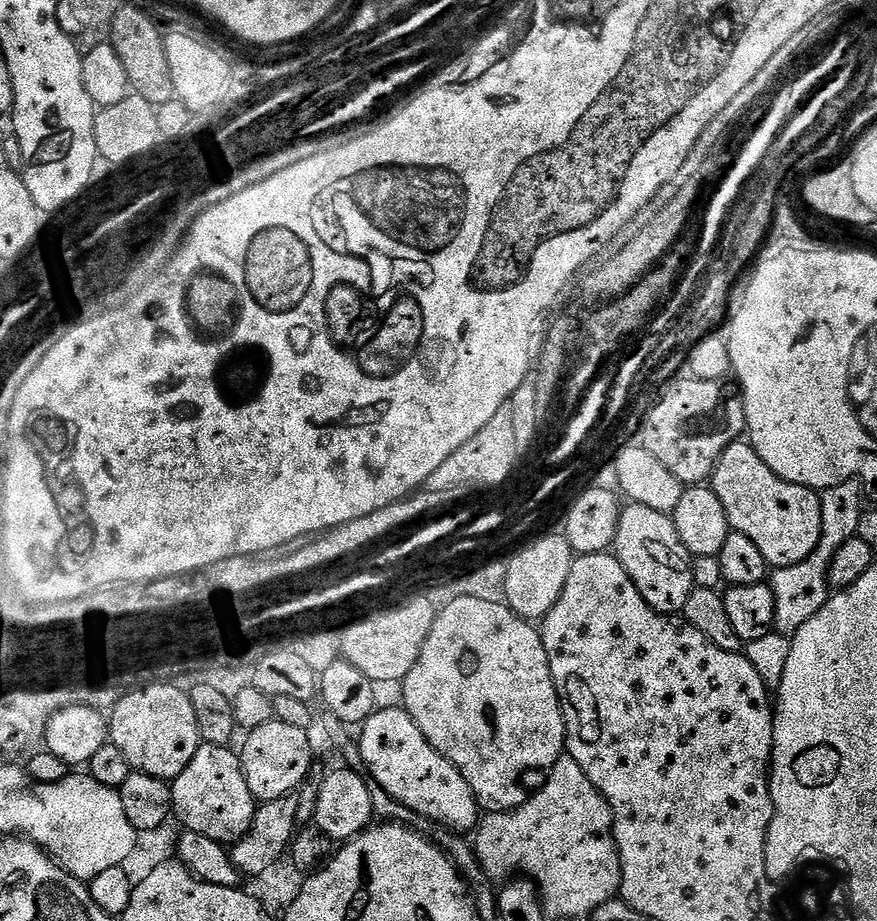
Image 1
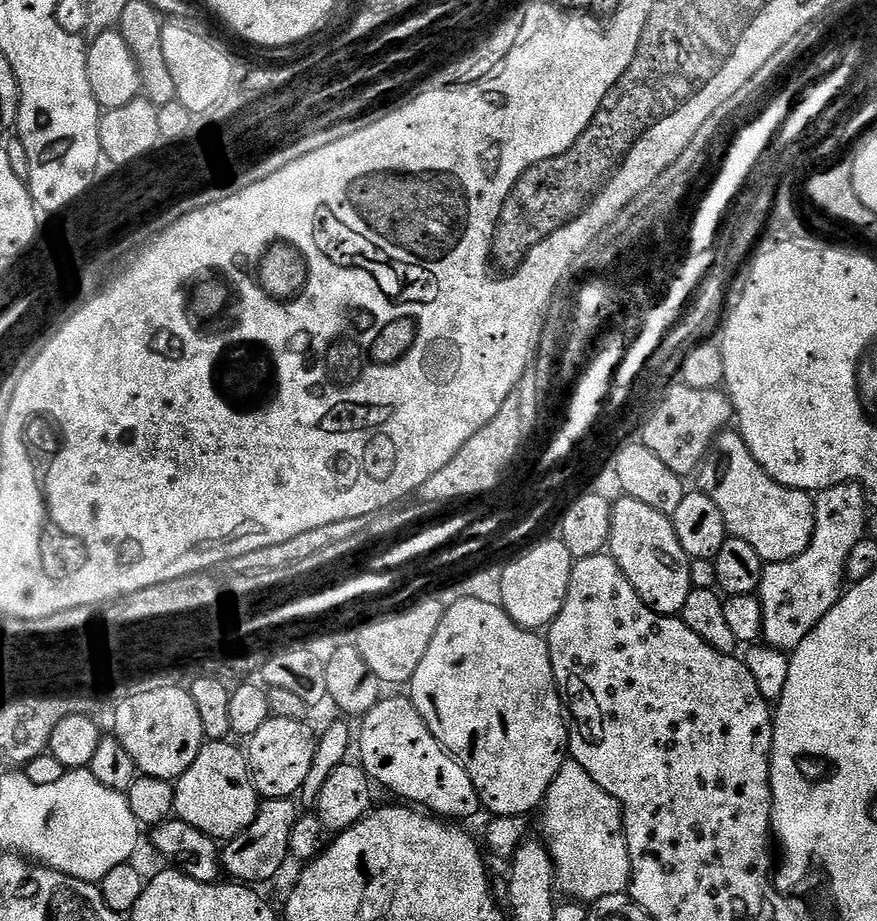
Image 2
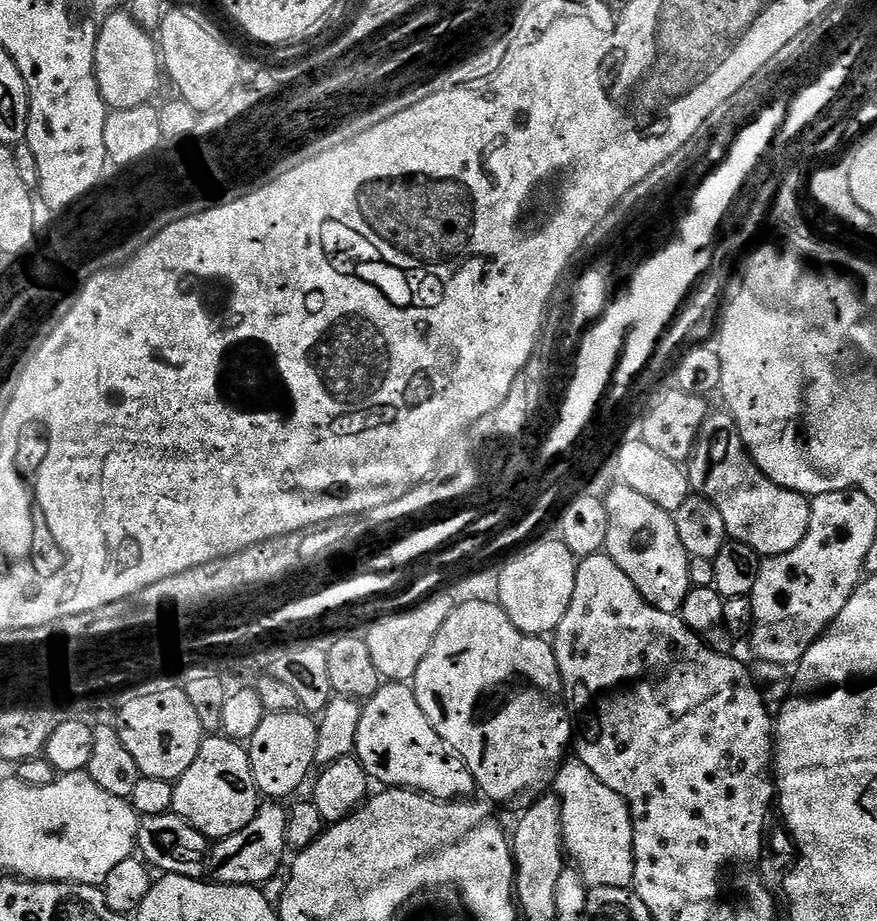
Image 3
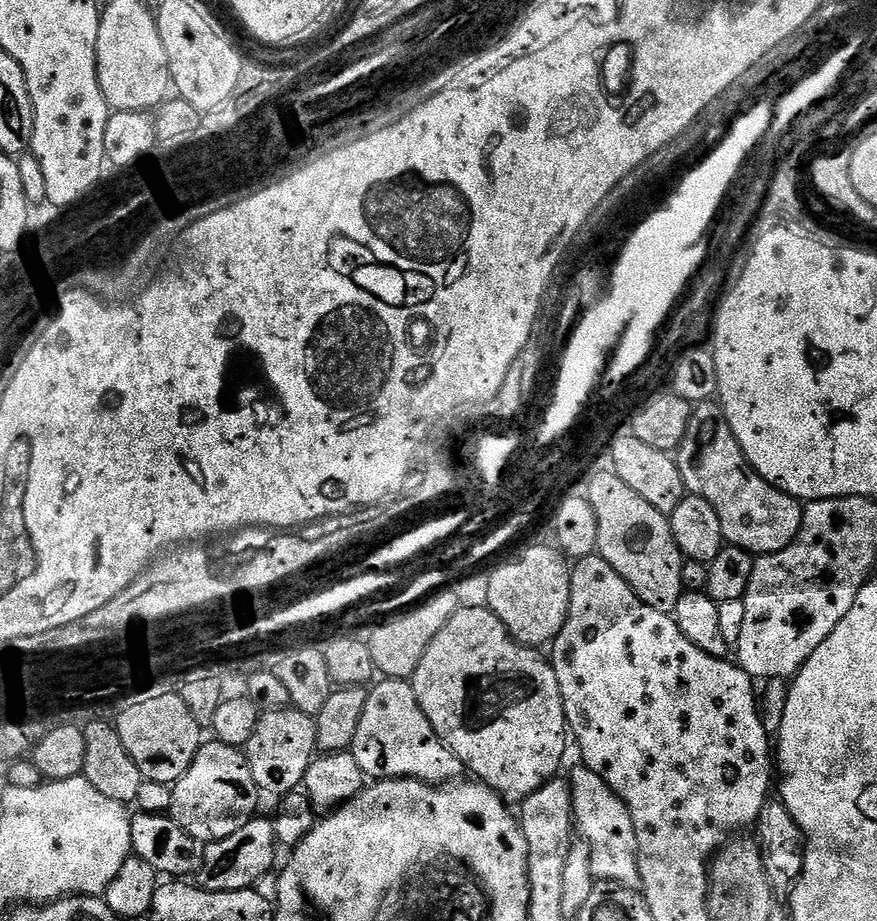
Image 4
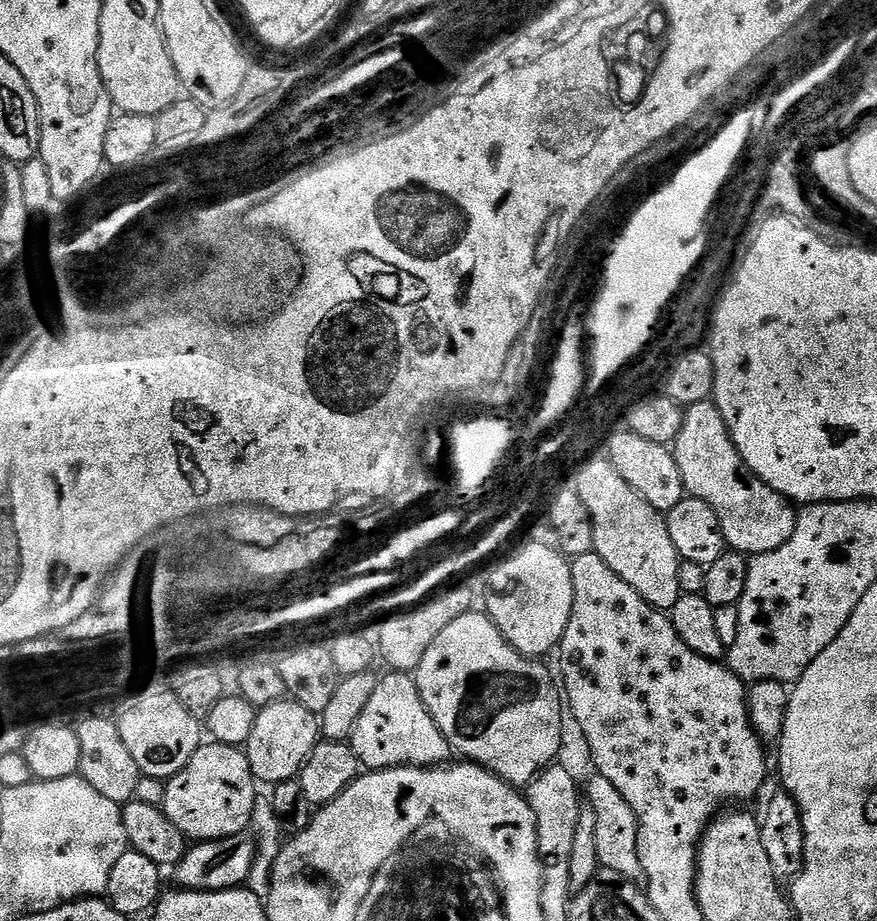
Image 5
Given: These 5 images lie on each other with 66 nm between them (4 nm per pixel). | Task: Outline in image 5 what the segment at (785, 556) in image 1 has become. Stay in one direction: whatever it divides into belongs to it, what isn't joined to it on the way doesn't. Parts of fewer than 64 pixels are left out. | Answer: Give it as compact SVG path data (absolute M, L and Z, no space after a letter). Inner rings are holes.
M712 400L684 408L682 430L674 442L672 456L678 462L678 474L682 474L685 493L706 502L706 506L718 514L724 543L731 551L742 552L749 558L766 554L781 548L790 534L794 534L797 509L748 469Z

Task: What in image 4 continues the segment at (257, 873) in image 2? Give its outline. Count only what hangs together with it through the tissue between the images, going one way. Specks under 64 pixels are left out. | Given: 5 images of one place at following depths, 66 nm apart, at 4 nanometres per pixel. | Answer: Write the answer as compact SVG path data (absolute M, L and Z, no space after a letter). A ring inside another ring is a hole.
M253 818L242 826L230 838L222 838L213 844L205 844L202 848L202 859L194 880L199 887L211 892L233 892L255 888L259 880L277 867L276 825L271 819Z

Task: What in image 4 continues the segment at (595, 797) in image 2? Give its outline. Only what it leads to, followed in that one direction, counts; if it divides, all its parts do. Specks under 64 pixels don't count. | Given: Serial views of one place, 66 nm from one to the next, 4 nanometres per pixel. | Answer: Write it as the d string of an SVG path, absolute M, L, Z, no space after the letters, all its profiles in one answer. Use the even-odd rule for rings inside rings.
M577 766L570 775L572 789L572 815L579 835L588 843L592 859L592 874L597 881L625 884L627 888L636 888L640 882L638 854L636 853L636 835L630 810L610 790L610 786L594 770Z

